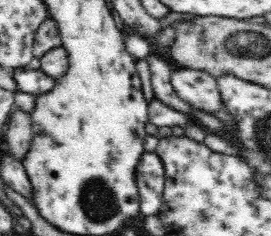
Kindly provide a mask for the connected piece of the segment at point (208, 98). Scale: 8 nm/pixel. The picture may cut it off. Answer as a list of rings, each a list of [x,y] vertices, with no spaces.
[[[190,68],[175,70],[170,73],[170,83],[181,99],[187,101],[193,109],[202,109],[202,111],[208,111],[212,114],[224,108],[216,78],[204,71]]]

